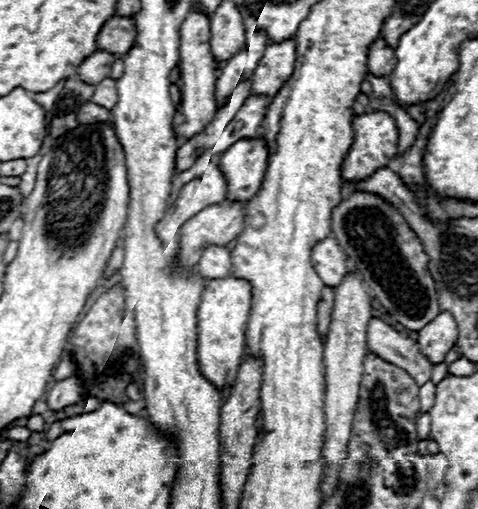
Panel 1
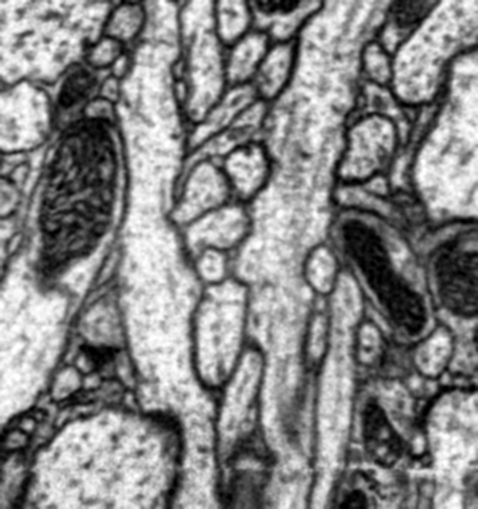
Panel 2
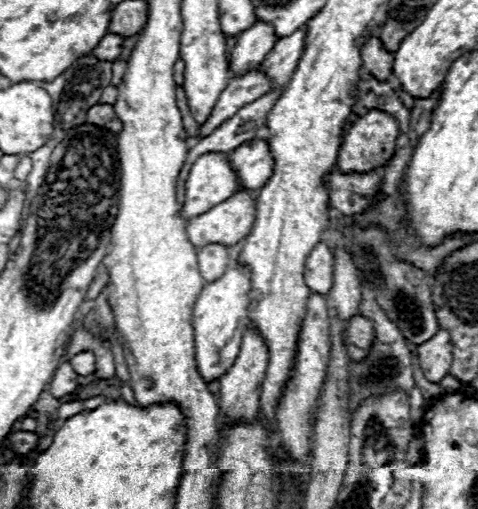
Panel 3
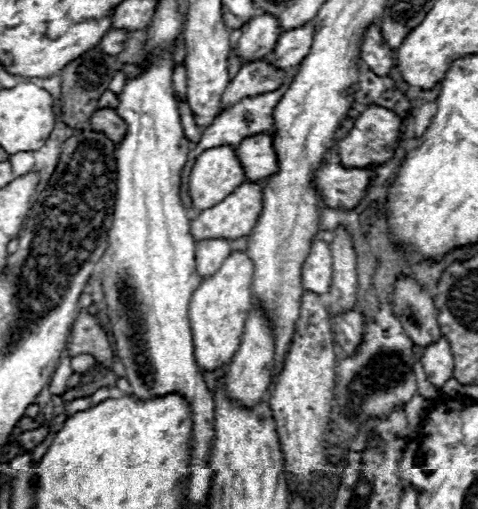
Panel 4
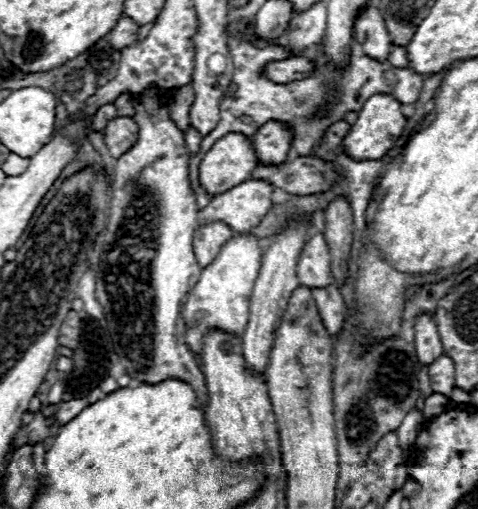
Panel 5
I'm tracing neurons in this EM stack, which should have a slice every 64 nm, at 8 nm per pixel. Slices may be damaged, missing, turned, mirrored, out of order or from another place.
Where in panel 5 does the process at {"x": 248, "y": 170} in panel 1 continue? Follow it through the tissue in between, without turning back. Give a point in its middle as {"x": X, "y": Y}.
{"x": 272, "y": 143}

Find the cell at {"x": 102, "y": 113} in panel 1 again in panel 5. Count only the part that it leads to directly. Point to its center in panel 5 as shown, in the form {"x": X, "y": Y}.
{"x": 119, "y": 135}

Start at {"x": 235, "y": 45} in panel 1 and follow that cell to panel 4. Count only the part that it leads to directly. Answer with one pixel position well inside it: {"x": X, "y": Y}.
{"x": 237, "y": 3}

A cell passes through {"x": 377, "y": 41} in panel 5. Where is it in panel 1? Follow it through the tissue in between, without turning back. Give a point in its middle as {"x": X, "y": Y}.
{"x": 381, "y": 60}

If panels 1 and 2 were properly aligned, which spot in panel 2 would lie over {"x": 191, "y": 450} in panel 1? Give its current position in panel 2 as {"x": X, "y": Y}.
{"x": 187, "y": 459}

